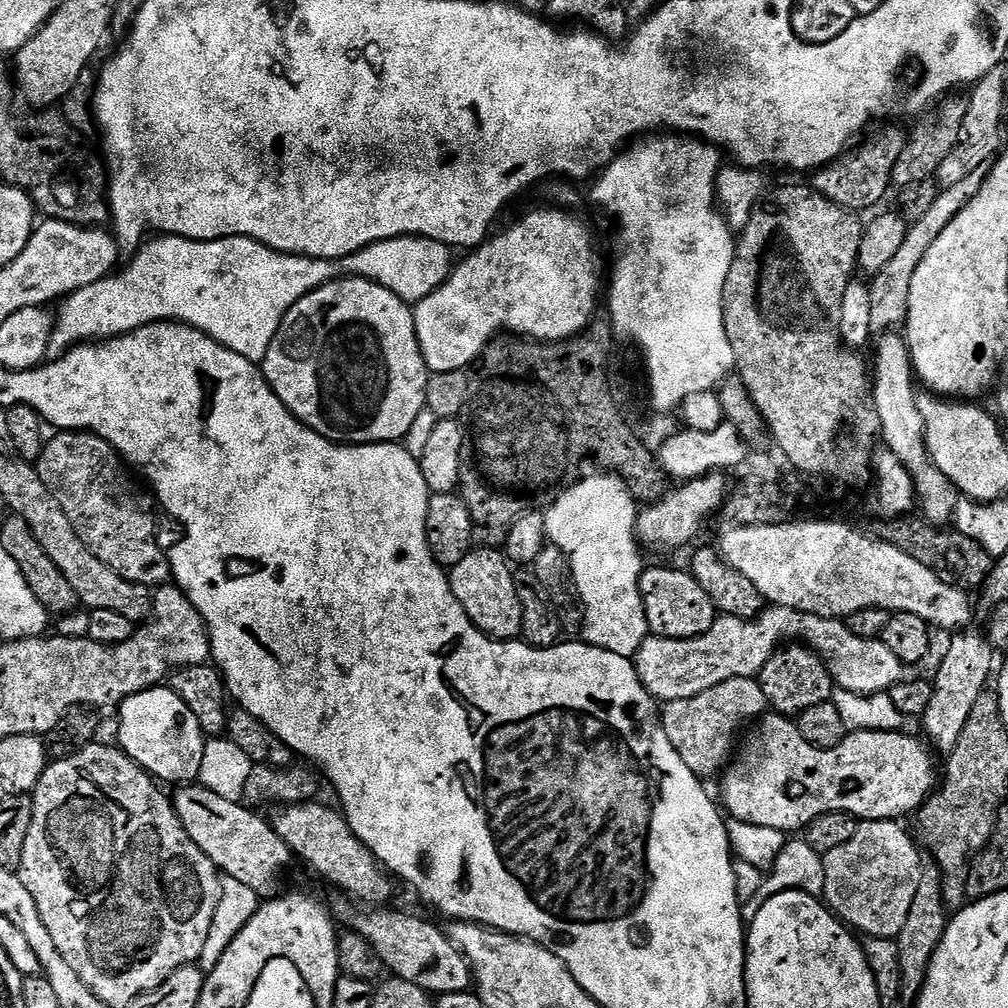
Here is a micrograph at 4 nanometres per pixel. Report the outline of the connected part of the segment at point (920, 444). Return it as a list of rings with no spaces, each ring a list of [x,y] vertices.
[[[893,330],[883,333],[875,344],[876,365],[872,364],[870,368],[870,395],[878,410],[883,447],[892,452],[910,474],[916,487],[919,511],[924,511],[921,512],[923,519],[937,526],[951,525],[956,515],[958,493],[950,478],[938,470],[928,453],[922,414],[918,414],[918,384],[914,379],[908,341],[899,331]]]

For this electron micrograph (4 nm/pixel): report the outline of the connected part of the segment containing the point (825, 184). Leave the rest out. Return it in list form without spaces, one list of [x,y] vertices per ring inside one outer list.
[[[896,128],[874,133],[861,148],[853,147],[825,168],[819,169],[815,173],[816,191],[849,212],[863,213],[863,208],[874,207],[887,194],[888,188],[893,187],[894,162],[898,162],[898,154],[902,154],[905,143],[905,133],[903,136]]]

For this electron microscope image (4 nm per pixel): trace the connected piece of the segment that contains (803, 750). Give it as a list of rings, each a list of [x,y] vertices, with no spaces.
[[[765,714],[759,717],[747,732],[739,741],[738,751],[731,757],[723,773],[724,785],[721,786],[720,792],[724,795],[723,811],[733,820],[741,820],[754,826],[770,826],[770,830],[796,834],[807,828],[814,818],[831,812],[845,812],[855,816],[860,822],[899,821],[904,818],[900,816],[908,816],[911,812],[913,815],[919,810],[938,784],[938,764],[936,768],[929,745],[919,735],[907,736],[907,731],[904,730],[849,731],[838,746],[815,748],[810,742],[806,742],[806,738],[802,738],[802,734],[789,717]]]

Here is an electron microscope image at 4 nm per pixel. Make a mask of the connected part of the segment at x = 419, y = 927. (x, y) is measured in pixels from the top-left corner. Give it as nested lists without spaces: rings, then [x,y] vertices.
[[[340,898],[330,911],[341,925],[347,926],[370,944],[378,954],[381,965],[388,968],[393,977],[406,982],[414,982],[424,992],[441,996],[455,992],[467,992],[473,987],[472,967],[468,960],[454,946],[447,931],[435,928],[428,920],[420,916],[411,916],[408,912],[391,912],[391,907],[382,906],[367,916],[367,911],[357,910],[353,901]]]

